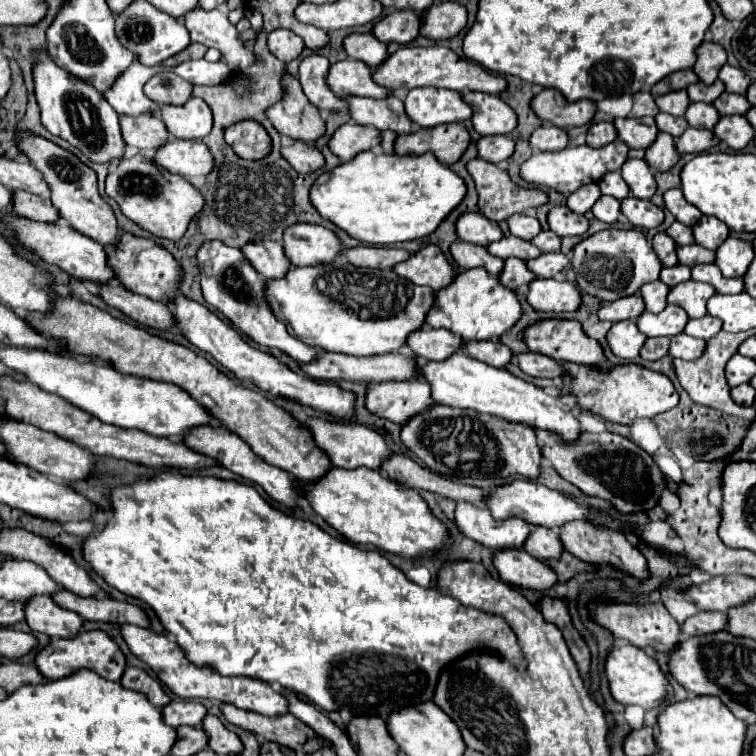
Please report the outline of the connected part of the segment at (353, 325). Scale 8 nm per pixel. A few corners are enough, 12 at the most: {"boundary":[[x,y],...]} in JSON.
{"boundary":[[344,256],[266,280],[312,348],[398,350],[434,290]]}

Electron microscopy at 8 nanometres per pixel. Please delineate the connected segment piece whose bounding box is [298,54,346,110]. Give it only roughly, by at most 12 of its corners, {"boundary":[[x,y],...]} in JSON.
{"boundary":[[302,58],[298,78],[306,98],[320,110],[346,110],[326,86],[328,58]]}

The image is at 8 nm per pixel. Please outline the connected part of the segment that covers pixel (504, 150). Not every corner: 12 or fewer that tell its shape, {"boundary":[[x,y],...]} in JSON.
{"boundary":[[482,136],[478,158],[498,164],[512,156],[510,136]]}

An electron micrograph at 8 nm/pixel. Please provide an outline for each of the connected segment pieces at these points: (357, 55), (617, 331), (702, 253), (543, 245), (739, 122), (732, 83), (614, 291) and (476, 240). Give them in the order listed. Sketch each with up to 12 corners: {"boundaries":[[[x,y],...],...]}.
{"boundaries":[[[348,34],[346,54],[368,66],[386,58],[386,44],[372,34]],[[636,320],[612,324],[610,350],[622,360],[638,358],[646,340]],[[700,244],[678,246],[676,256],[684,266],[710,264],[714,252]],[[542,230],[530,240],[542,252],[558,252],[560,236]],[[720,116],[714,134],[732,150],[754,138],[744,116]],[[730,64],[720,68],[718,78],[726,92],[744,94],[752,80],[744,70]],[[610,228],[572,248],[580,292],[636,294],[662,264],[640,230]],[[480,212],[462,214],[456,234],[464,242],[486,244],[502,238],[498,224]]]}

